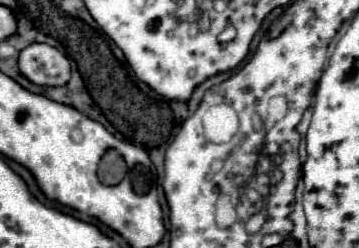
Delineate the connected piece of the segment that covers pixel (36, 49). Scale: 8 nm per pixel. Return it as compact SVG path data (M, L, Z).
M26 46L18 56L18 68L22 76L38 86L64 86L70 80L70 62L54 46Z

